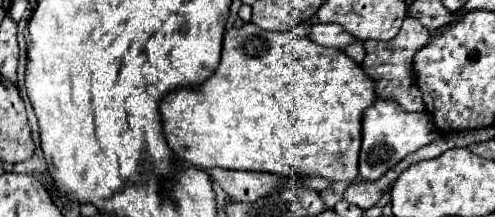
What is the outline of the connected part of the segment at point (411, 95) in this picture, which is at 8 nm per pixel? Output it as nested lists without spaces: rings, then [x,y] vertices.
[[[404,19],[404,25],[400,29],[400,33],[392,39],[392,41],[366,41],[366,57],[362,61],[362,69],[366,71],[366,75],[374,81],[374,89],[378,97],[388,97],[388,99],[396,99],[404,109],[408,111],[424,111],[424,101],[422,101],[422,93],[416,85],[416,75],[412,71],[412,59],[414,53],[418,49],[422,49],[428,43],[428,29],[424,29],[420,25],[420,21],[416,19]]]

